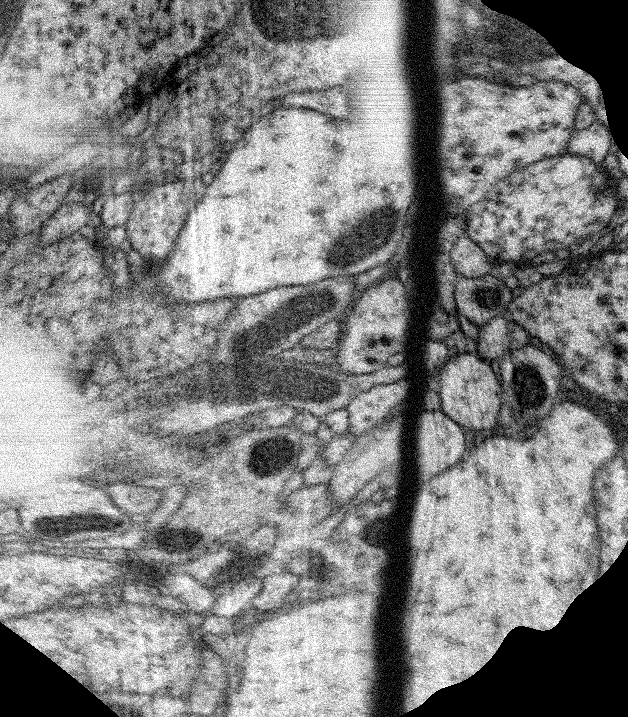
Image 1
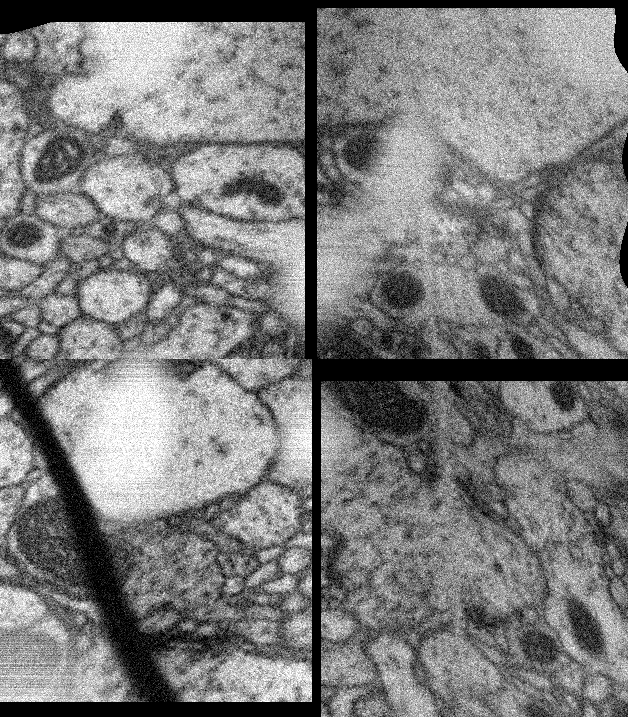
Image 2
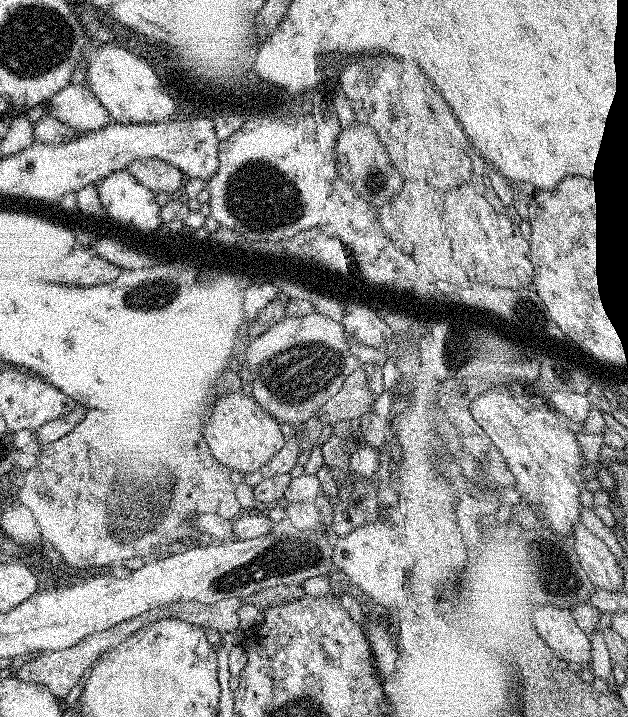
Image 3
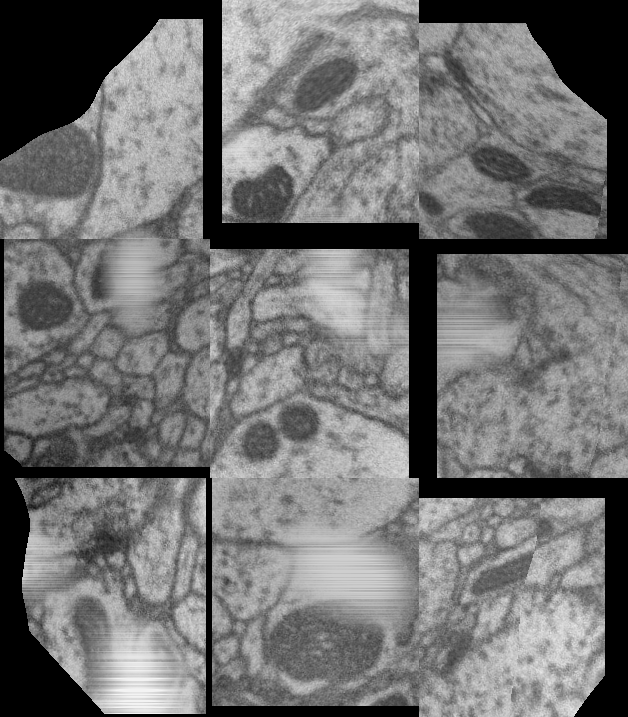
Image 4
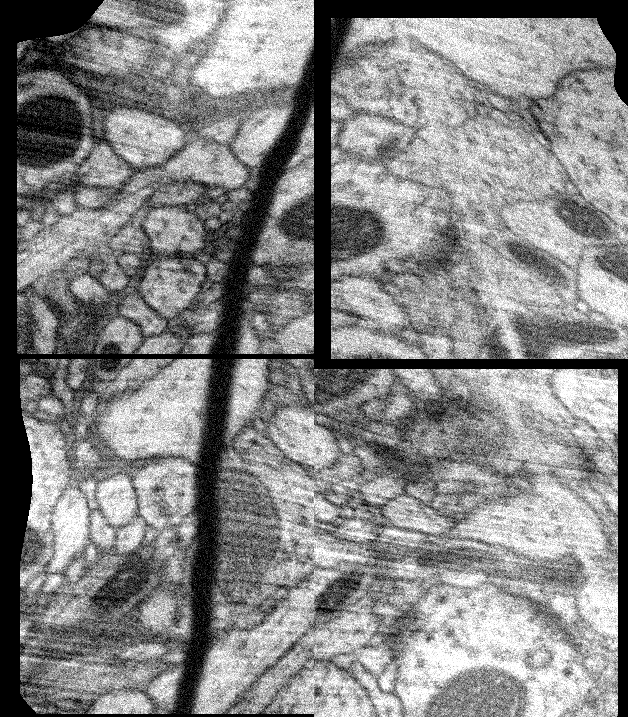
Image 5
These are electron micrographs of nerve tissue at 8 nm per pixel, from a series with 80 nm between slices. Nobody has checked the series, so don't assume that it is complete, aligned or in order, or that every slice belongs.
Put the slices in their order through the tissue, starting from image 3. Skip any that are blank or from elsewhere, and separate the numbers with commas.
3, 5, 4, 2, 1

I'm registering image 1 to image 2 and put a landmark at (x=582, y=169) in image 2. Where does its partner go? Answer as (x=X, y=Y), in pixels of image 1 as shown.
(x=203, y=694)

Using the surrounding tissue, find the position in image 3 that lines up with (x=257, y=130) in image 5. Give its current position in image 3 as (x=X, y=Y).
(x=243, y=137)

